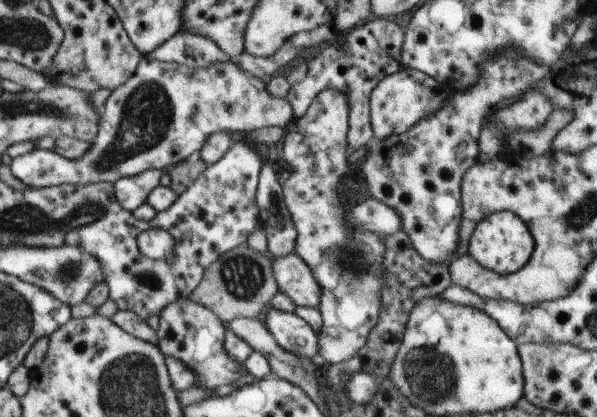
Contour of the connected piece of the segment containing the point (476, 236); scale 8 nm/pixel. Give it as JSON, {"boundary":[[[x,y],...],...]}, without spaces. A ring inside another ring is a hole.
{"boundary":[[[499,211],[485,217],[470,232],[470,255],[482,267],[495,271],[502,275],[512,275],[519,272],[520,269],[531,261],[534,251],[534,237],[530,233],[526,224],[511,211]]]}

